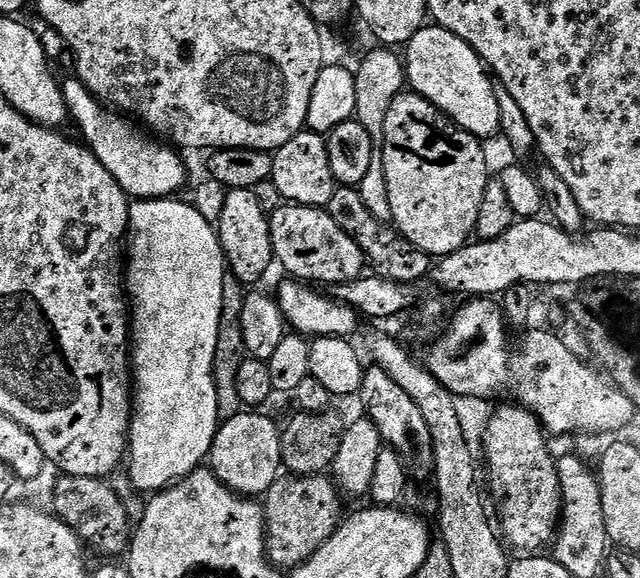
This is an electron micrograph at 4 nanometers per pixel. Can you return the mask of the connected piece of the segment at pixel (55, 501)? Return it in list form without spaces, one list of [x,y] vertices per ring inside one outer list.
[[[57,475],[52,488],[51,511],[68,524],[89,549],[101,552],[104,558],[120,558],[127,553],[134,535],[134,520],[128,517],[124,500],[108,485],[107,479],[98,476]]]

